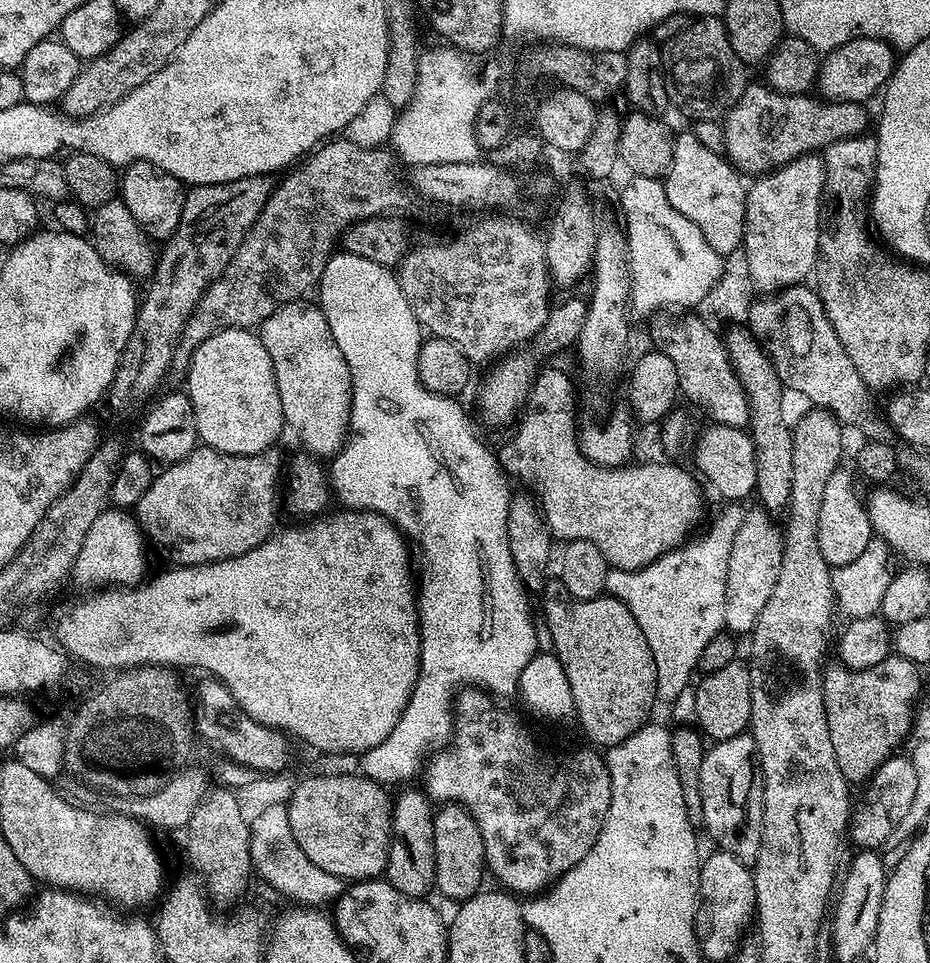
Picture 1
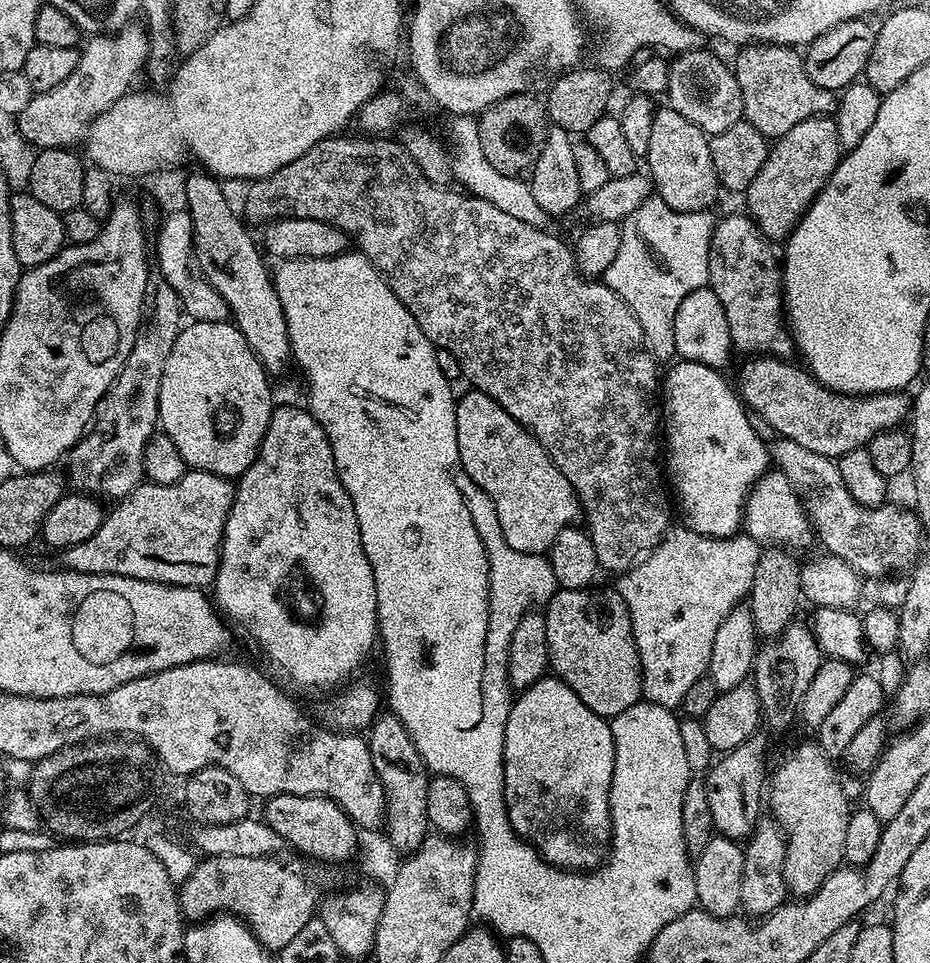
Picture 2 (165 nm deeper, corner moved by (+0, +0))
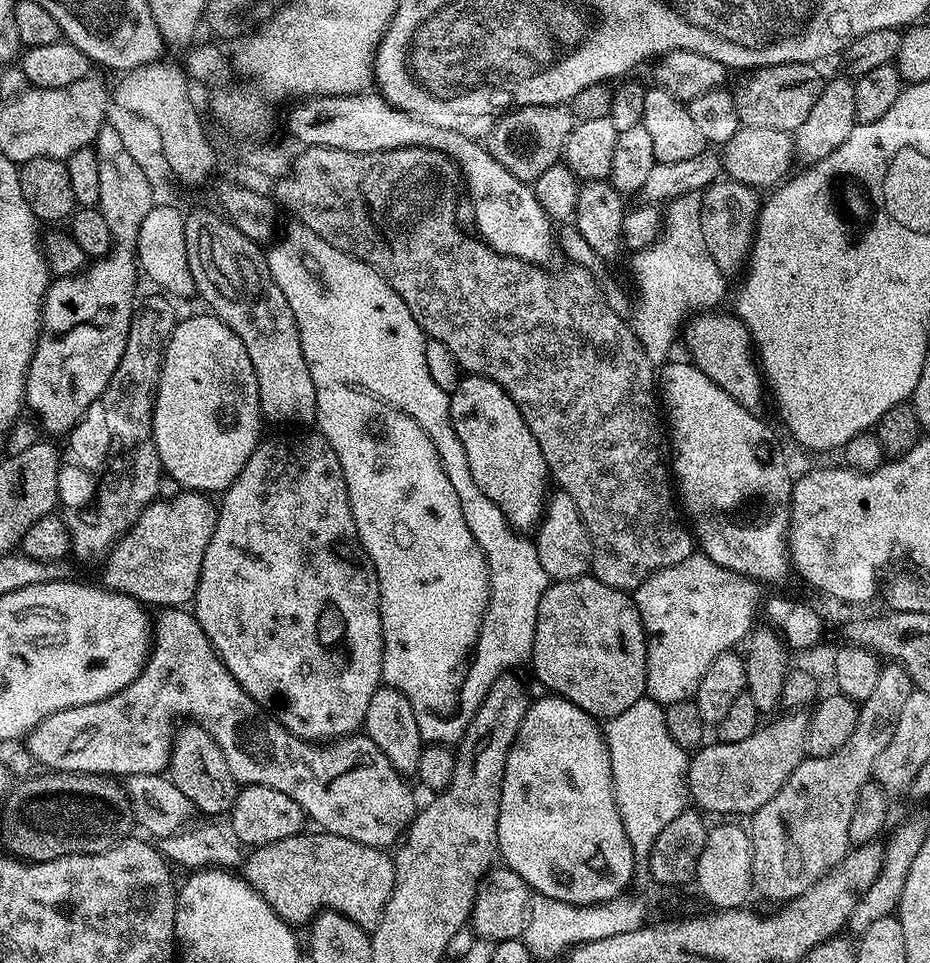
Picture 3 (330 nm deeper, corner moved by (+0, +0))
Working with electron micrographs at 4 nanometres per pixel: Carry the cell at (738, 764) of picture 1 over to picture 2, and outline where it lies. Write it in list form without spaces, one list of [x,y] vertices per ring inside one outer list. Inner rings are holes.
[[[757,732],[747,739],[742,745],[734,750],[723,753],[719,760],[709,772],[704,780],[706,794],[709,796],[710,813],[713,815],[713,826],[715,831],[721,836],[726,836],[730,840],[737,842],[747,841],[756,829],[758,821],[761,819],[760,804],[762,808],[762,797],[766,792],[766,768],[764,772],[764,756],[766,754],[766,740],[763,733]]]

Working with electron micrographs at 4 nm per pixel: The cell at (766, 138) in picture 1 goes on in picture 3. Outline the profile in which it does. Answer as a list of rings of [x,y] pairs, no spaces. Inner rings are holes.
[[[768,64],[743,73],[732,92],[741,125],[746,128],[782,130],[794,134],[806,122],[818,94],[822,94],[826,80],[820,77],[816,64]]]

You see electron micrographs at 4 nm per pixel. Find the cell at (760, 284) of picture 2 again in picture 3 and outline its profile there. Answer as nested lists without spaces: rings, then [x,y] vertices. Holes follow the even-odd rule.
[[[727,178],[717,180],[715,184],[704,189],[701,195],[701,226],[706,249],[713,255],[714,261],[725,274],[731,274],[739,264],[741,267],[752,251],[752,237],[756,235],[756,220],[760,217],[762,203],[761,197],[756,196],[759,196],[757,189]]]

